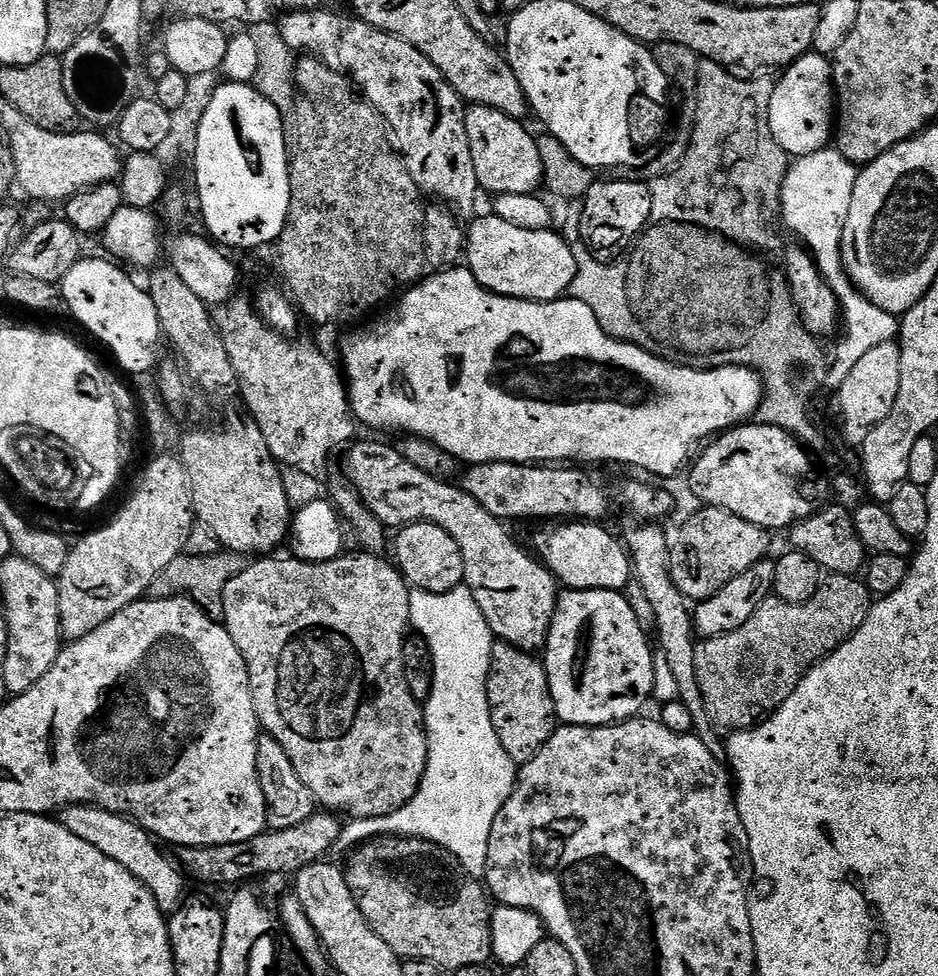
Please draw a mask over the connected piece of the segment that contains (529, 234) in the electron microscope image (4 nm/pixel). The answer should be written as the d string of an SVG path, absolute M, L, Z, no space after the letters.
M491 214L479 216L477 215L477 220L472 225L469 223L466 228L466 266L472 271L474 278L478 278L483 288L499 296L537 302L559 300L567 293L576 277L576 255L573 254L569 241L564 241L556 230L526 230Z

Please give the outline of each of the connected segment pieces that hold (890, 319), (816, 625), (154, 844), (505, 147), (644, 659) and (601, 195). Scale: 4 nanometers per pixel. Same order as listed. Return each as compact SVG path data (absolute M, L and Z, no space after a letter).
M829 146L809 156L793 159L780 191L779 215L784 216L785 226L811 252L816 269L840 300L842 335L839 337L840 345L836 348L836 360L834 356L827 378L827 383L832 386L846 382L846 374L858 366L858 361L868 351L882 346L882 342L896 340L900 335L900 320L889 312L878 310L870 298L863 296L848 277L842 262L842 230L846 226L846 214L850 214L850 198L854 198L857 175L857 165L851 164L835 147Z
M832 574L821 583L818 594L814 594L810 602L791 604L775 598L766 599L758 610L754 610L754 618L750 618L746 626L738 626L738 630L730 630L730 634L697 643L694 670L698 670L698 686L713 725L720 730L747 730L763 724L780 709L786 698L790 698L790 694L794 694L798 682L802 682L804 675L817 662L829 656L860 629L873 603L874 597L863 579Z
M71 804L69 808L60 809L58 819L62 826L78 834L82 842L90 842L90 846L102 850L102 854L126 866L130 874L137 876L152 891L158 906L166 914L171 913L185 899L184 880L186 881L186 876L178 867L177 861L173 857L172 861L163 852L165 849L161 847L155 836L151 836L146 829L129 820L127 816L119 816L93 804Z
M473 104L464 113L464 125L466 126L466 138L470 142L470 158L474 158L474 174L478 174L478 182L485 193L492 192L496 196L502 194L533 194L544 183L544 167L542 166L542 154L537 137L531 136L523 127L521 121L513 116L502 114L493 108L487 108L481 104Z
M563 589L557 595L554 618L548 627L548 641L542 649L557 721L564 726L577 724L583 728L602 728L639 717L656 684L656 664L652 661L654 648L650 640L648 645L647 638L649 640L635 617L634 608L623 593Z
M597 179L590 186L590 190L582 198L584 217L580 220L580 228L584 231L583 243L587 244L593 253L616 252L623 244L631 245L648 227L648 220L652 217L652 189L647 183L639 184L636 180L604 180Z

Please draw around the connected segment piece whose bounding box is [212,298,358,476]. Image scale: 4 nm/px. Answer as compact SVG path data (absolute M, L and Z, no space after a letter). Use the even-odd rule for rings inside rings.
M233 298L225 304L215 305L212 321L230 354L230 366L234 366L239 384L238 392L244 395L247 415L262 430L266 446L277 464L285 469L293 468L304 476L324 476L332 459L339 457L357 439L358 421L352 414L352 403L348 400L348 386L341 369L332 365L328 356L323 356L312 344L291 344L289 337L264 320L259 311L248 300Z

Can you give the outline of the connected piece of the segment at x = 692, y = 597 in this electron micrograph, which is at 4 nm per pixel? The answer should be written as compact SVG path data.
M707 506L699 510L685 522L680 537L675 537L670 548L674 586L692 602L718 594L738 574L746 574L750 566L769 555L768 547L772 544L769 529L754 526L754 522L746 522L746 518L730 514L730 510Z

